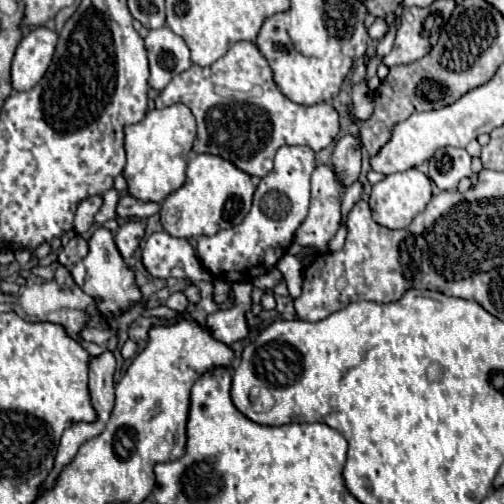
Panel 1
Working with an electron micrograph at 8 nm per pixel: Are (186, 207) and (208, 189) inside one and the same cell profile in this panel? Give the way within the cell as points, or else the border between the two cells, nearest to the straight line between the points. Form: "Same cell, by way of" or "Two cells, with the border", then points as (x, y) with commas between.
Same cell, by way of (201, 203)

